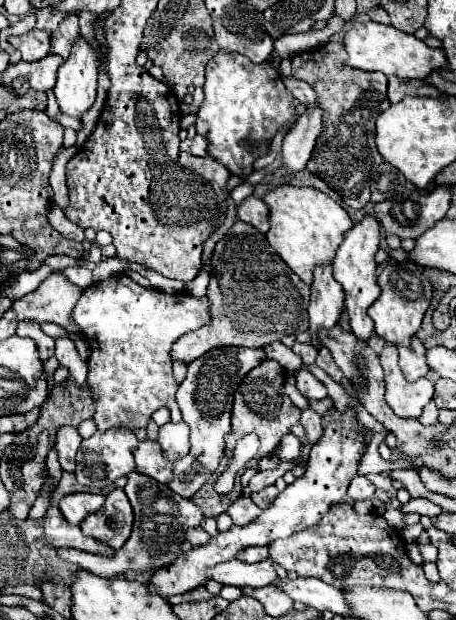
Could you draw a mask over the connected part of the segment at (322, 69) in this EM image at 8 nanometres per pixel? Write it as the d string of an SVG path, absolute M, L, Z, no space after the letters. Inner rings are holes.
M330 40L322 48L292 56L292 76L302 78L310 86L314 82L318 104L324 110L324 128L308 162L308 170L336 190L346 206L360 210L370 202L370 190L366 182L368 176L364 172L382 162L374 142L376 118L390 108L390 102L386 96L386 76L380 72L350 68L344 64L346 56L344 44Z

